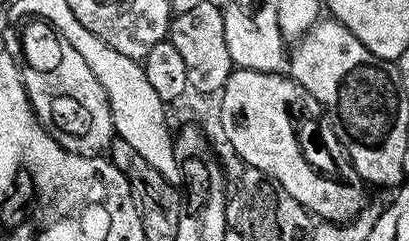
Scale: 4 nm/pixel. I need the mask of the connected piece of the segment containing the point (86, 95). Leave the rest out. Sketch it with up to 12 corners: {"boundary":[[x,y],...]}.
{"boundary":[[50,23],[29,24],[23,80],[73,154],[108,152],[103,85]]}

